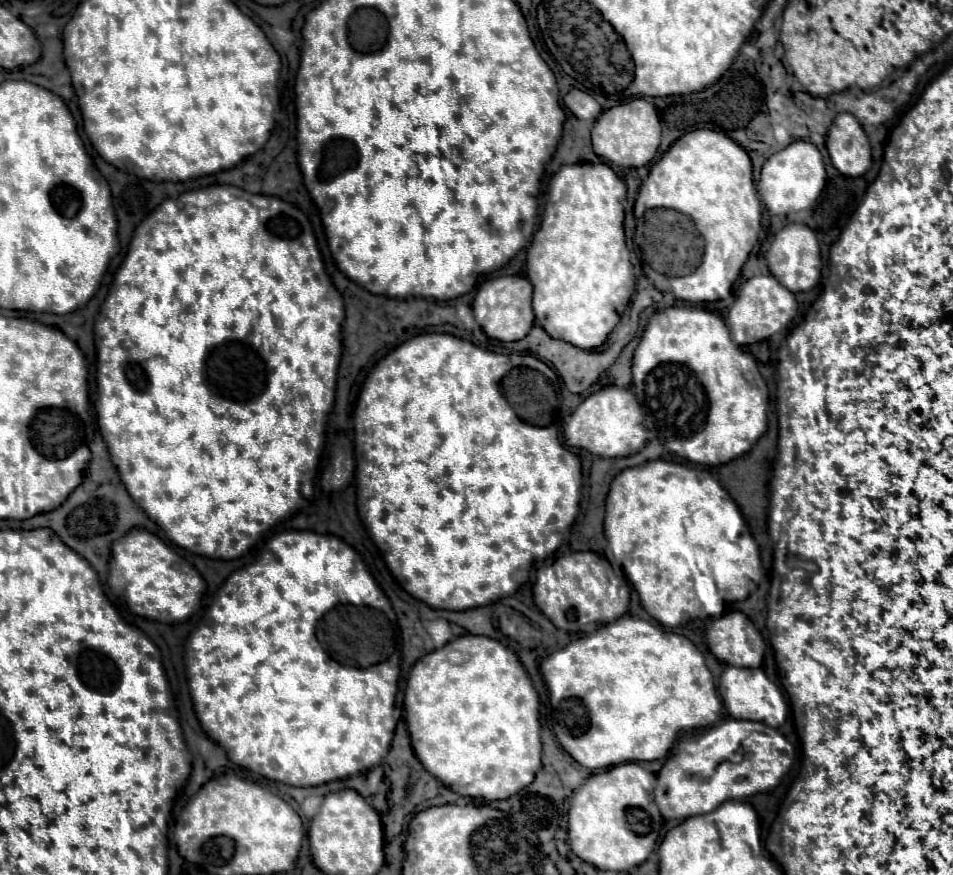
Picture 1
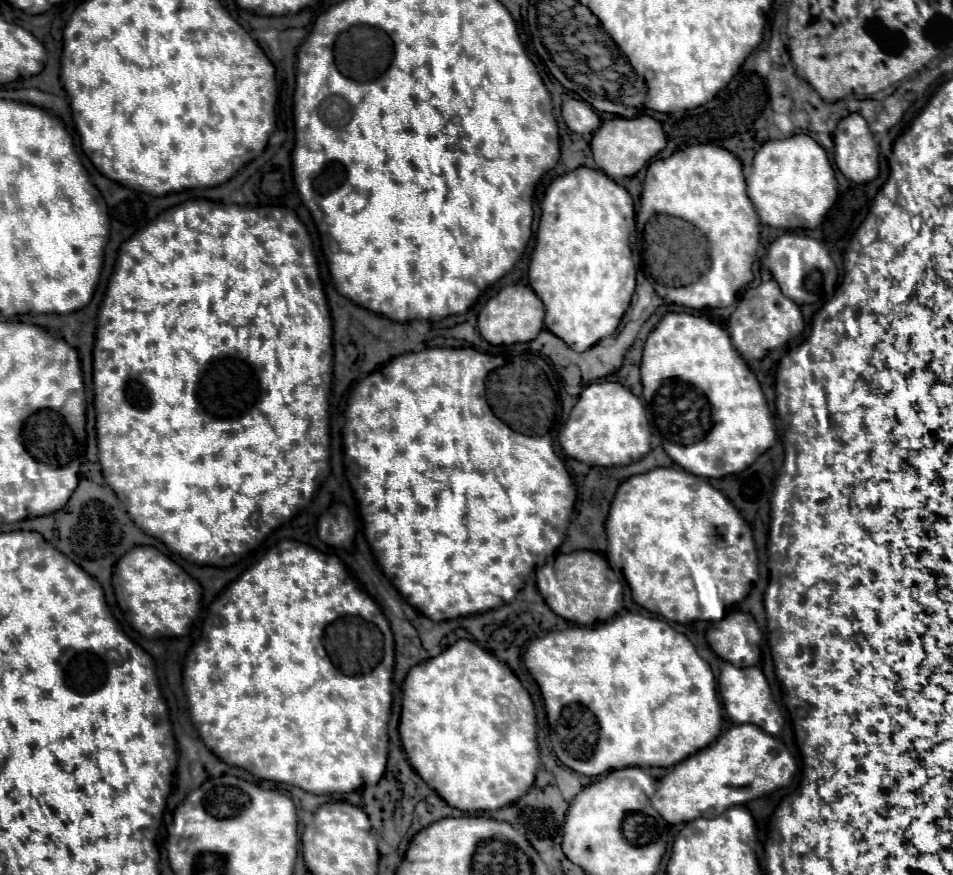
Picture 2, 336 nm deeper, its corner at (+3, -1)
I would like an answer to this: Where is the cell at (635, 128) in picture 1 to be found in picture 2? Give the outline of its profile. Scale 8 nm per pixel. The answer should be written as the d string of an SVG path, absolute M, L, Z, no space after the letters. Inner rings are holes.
M648 115L632 119L614 117L600 125L600 129L592 137L590 147L598 169L604 171L610 179L618 181L622 177L636 175L652 157L656 157L666 147L666 135L662 131L662 125Z

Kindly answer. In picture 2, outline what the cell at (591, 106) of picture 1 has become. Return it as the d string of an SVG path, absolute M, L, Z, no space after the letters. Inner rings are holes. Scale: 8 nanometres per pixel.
M568 99L562 105L562 117L568 129L578 135L590 135L600 127L600 117L594 113L594 109L578 99Z

